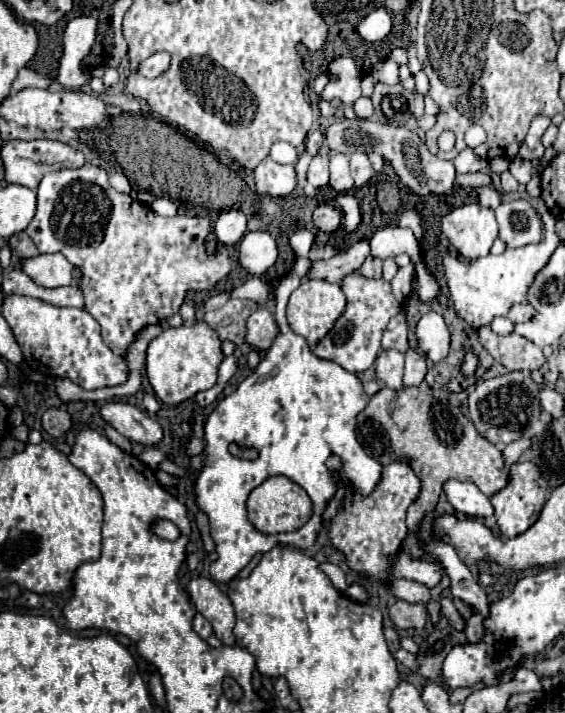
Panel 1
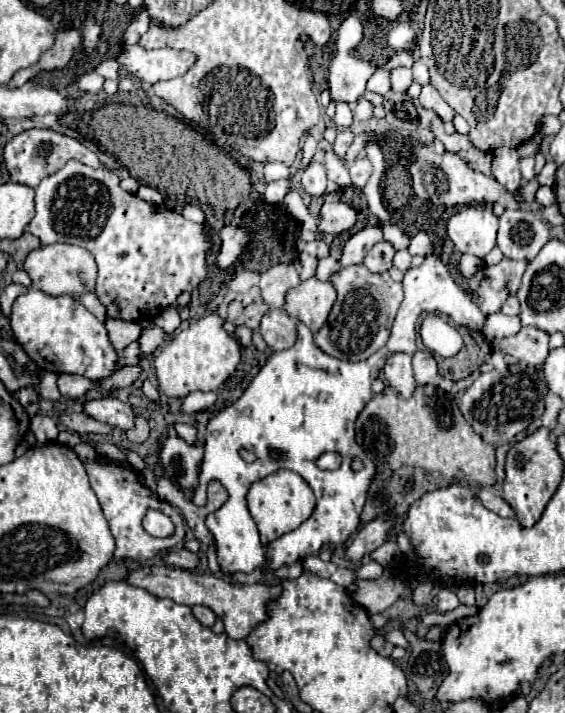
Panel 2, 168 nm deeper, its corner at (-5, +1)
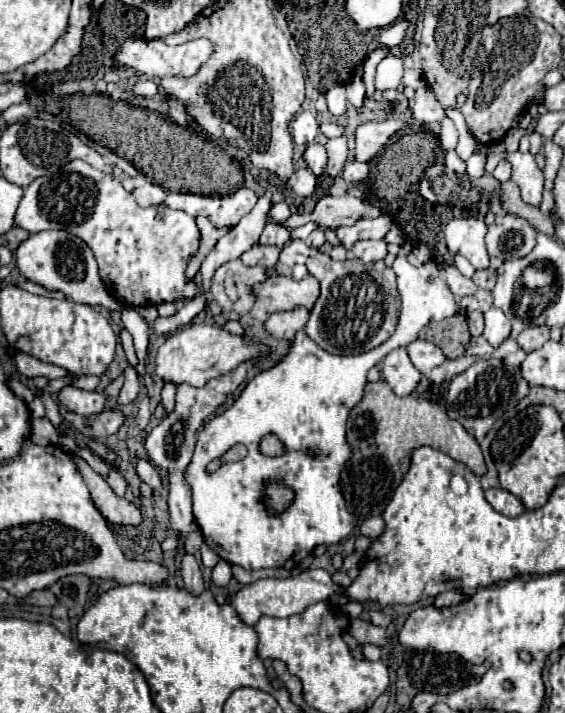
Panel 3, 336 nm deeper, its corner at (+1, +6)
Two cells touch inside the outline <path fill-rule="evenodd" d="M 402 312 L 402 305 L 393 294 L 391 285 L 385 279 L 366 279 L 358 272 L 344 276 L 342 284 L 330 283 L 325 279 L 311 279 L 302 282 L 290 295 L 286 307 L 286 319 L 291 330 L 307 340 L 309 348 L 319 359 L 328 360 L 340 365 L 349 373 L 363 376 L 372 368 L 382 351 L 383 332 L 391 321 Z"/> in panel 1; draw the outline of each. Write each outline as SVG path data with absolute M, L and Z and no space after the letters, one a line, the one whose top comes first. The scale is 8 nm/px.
M352 272L344 276L341 287L347 301L343 315L336 320L327 336L312 348L312 352L319 359L337 363L349 373L363 376L374 366L382 351L383 332L391 318L402 312L402 305L395 298L389 282L383 278L366 279L358 272Z
M311 279L302 282L290 295L286 307L286 319L291 330L306 339L309 348L315 348L316 344L327 336L328 331L331 331L336 320L343 315L346 306L347 301L341 284L330 283L325 279Z

